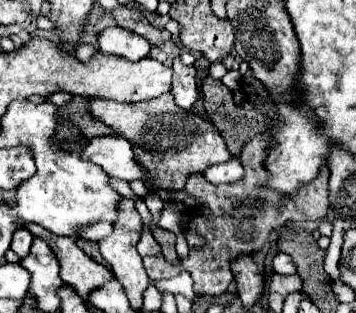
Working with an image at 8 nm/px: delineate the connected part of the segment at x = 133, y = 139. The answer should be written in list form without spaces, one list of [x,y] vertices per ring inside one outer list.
[[[166,92],[146,102],[126,104],[104,98],[92,98],[88,102],[88,112],[96,120],[110,126],[114,134],[126,138],[134,146],[138,162],[150,174],[150,178],[144,180],[148,190],[152,190],[154,186],[162,186],[164,190],[182,190],[190,174],[204,172],[206,168],[220,162],[228,162],[232,158],[214,124],[198,118],[190,110],[176,106],[172,92]]]

